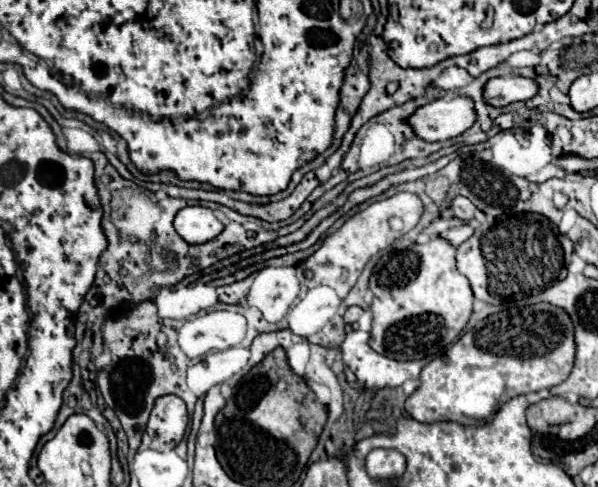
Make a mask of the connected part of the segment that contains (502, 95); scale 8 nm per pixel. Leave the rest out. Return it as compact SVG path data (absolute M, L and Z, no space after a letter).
M506 75L506 77L492 77L484 85L482 99L486 105L492 107L504 107L514 101L526 101L532 95L536 95L538 87L532 79L518 77L518 75Z

